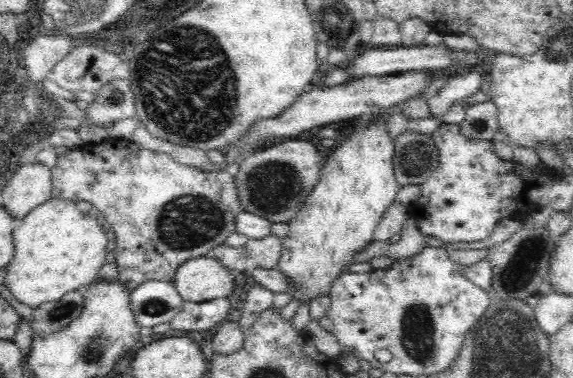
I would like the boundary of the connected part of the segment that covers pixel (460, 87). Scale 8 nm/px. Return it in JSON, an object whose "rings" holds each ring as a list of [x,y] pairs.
{"rings":[[[477,69],[471,70],[469,73],[449,77],[439,93],[426,102],[432,114],[442,116],[458,100],[462,100],[462,98],[471,99],[472,94],[480,91],[483,77],[484,73]]]}

